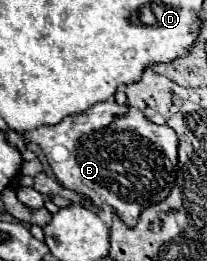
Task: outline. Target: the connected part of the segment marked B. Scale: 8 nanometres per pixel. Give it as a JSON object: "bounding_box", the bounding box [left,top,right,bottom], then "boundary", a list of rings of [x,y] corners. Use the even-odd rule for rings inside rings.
{"bounding_box":[26,100,178,228],"boundary":[[[114,100],[100,102],[100,104],[92,106],[90,110],[82,112],[82,114],[66,116],[62,122],[58,122],[58,124],[54,124],[54,126],[40,126],[40,128],[36,128],[36,130],[32,130],[32,132],[26,132],[26,140],[36,142],[36,144],[42,148],[42,152],[46,154],[48,164],[50,164],[50,168],[52,168],[52,172],[54,172],[54,176],[56,176],[56,180],[60,182],[62,188],[68,188],[68,190],[76,190],[76,192],[80,192],[80,194],[86,194],[86,196],[88,196],[90,200],[94,200],[94,204],[96,204],[98,208],[102,208],[104,212],[114,212],[114,214],[118,214],[128,228],[134,228],[134,226],[136,226],[142,210],[146,210],[148,206],[154,206],[154,204],[166,200],[168,194],[170,194],[170,190],[172,190],[172,186],[174,186],[174,182],[176,182],[176,172],[178,172],[178,136],[176,136],[176,132],[174,132],[172,128],[168,128],[168,126],[158,126],[158,124],[150,122],[140,110],[136,110],[136,108],[128,106],[128,104],[120,106],[120,104],[116,104]]]}

